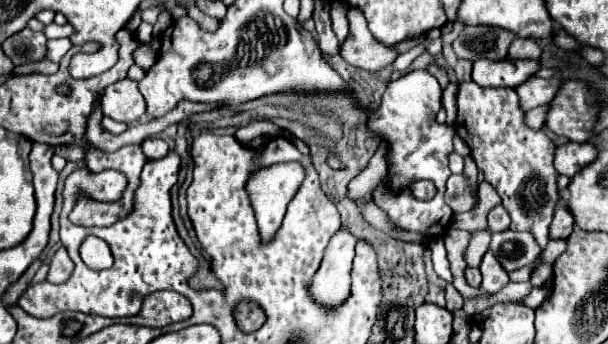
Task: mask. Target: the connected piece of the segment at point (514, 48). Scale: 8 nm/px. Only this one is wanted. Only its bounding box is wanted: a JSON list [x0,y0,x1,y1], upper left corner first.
[508,37,542,61]

